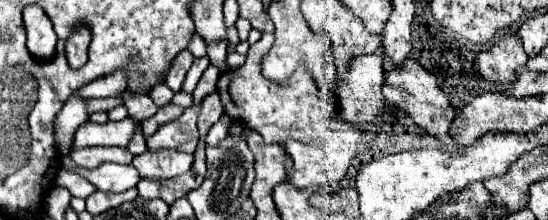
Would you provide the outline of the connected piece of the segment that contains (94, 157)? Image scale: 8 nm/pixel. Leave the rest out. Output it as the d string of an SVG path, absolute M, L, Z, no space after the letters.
M92 146L92 148L82 148L82 150L74 150L70 152L70 158L88 170L94 170L96 166L104 164L104 162L116 162L116 164L130 164L132 162L132 152L126 148L118 148L118 146Z

